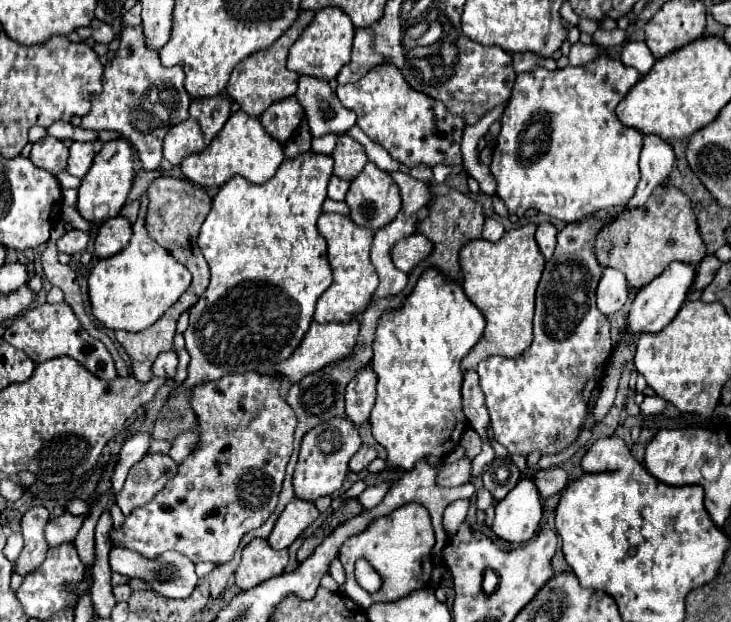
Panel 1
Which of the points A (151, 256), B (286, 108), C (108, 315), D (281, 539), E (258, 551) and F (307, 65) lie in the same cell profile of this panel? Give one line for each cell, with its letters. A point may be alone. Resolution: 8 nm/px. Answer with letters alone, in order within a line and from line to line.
A C
B
D
E
F

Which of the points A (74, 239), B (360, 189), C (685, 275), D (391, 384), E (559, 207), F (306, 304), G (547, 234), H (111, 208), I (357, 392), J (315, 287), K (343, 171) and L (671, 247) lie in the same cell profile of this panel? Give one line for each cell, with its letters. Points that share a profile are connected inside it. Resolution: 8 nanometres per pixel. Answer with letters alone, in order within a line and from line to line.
A
B
C
D
E
F J
G
H
I
K
L

